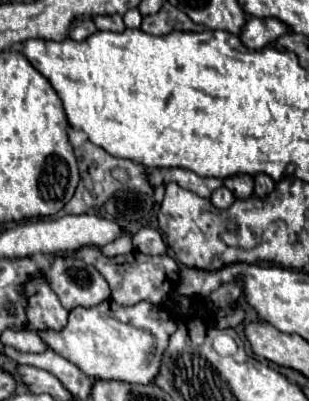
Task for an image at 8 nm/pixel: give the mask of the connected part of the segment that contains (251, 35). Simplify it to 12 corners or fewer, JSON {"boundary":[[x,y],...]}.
{"boundary":[[249,18],[241,40],[265,48],[287,32],[277,18]]}

